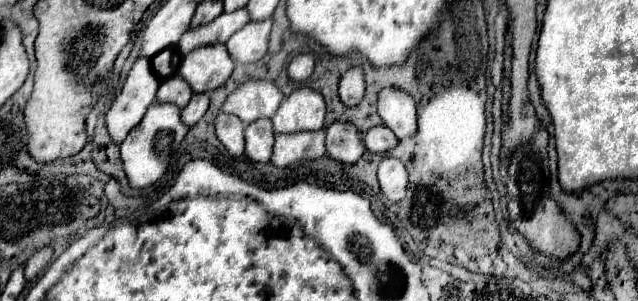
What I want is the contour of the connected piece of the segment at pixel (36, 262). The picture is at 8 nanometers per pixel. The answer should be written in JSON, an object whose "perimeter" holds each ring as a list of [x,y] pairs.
{"perimeter":[[[40,248],[34,256],[30,256],[30,260],[26,262],[26,270],[24,270],[26,280],[36,278],[36,276],[40,274],[40,270],[46,268],[46,264],[48,264],[50,258],[52,258],[52,252],[54,252],[52,248]]]}

